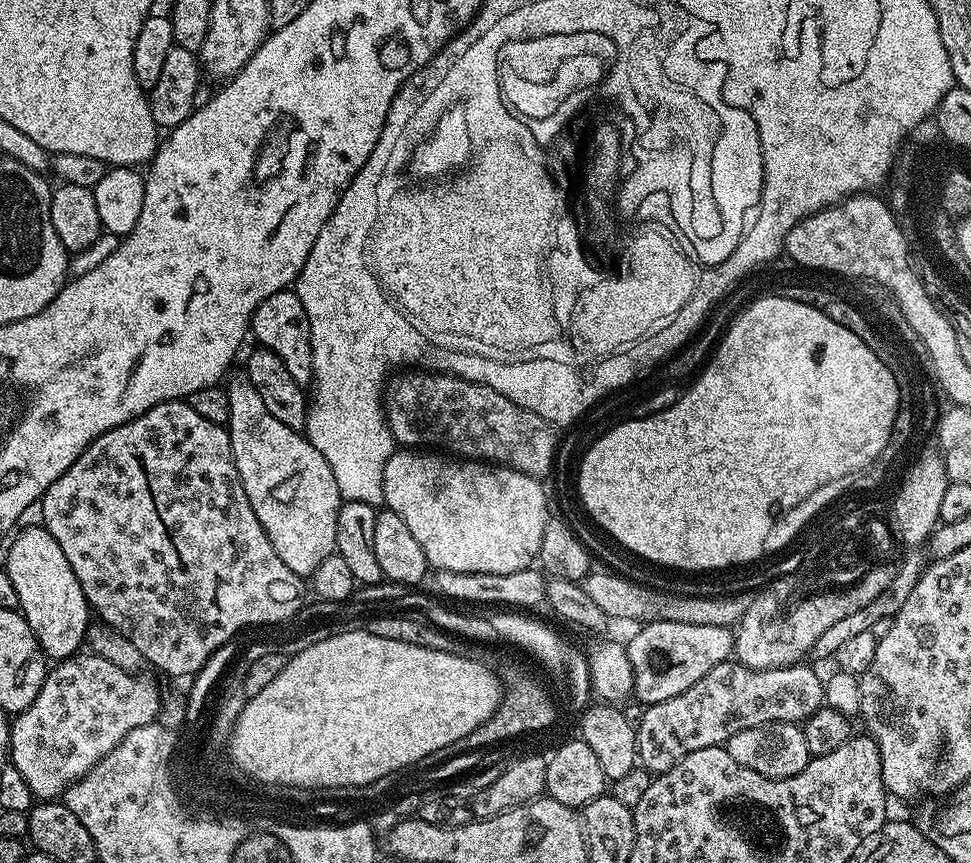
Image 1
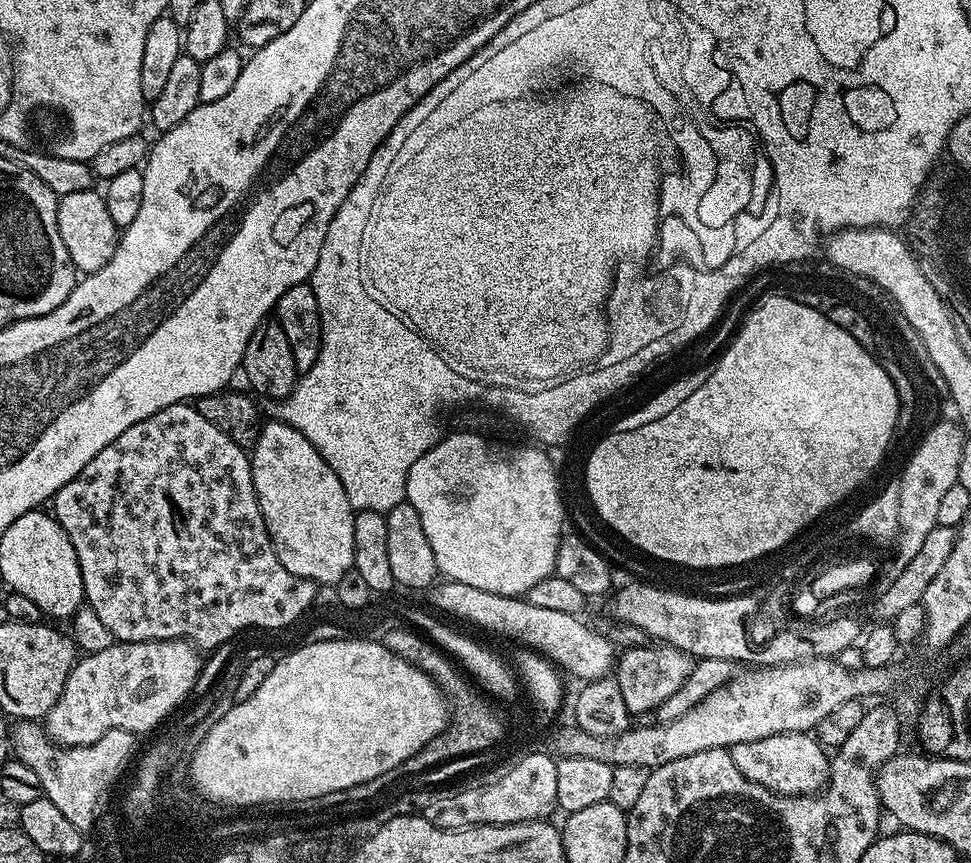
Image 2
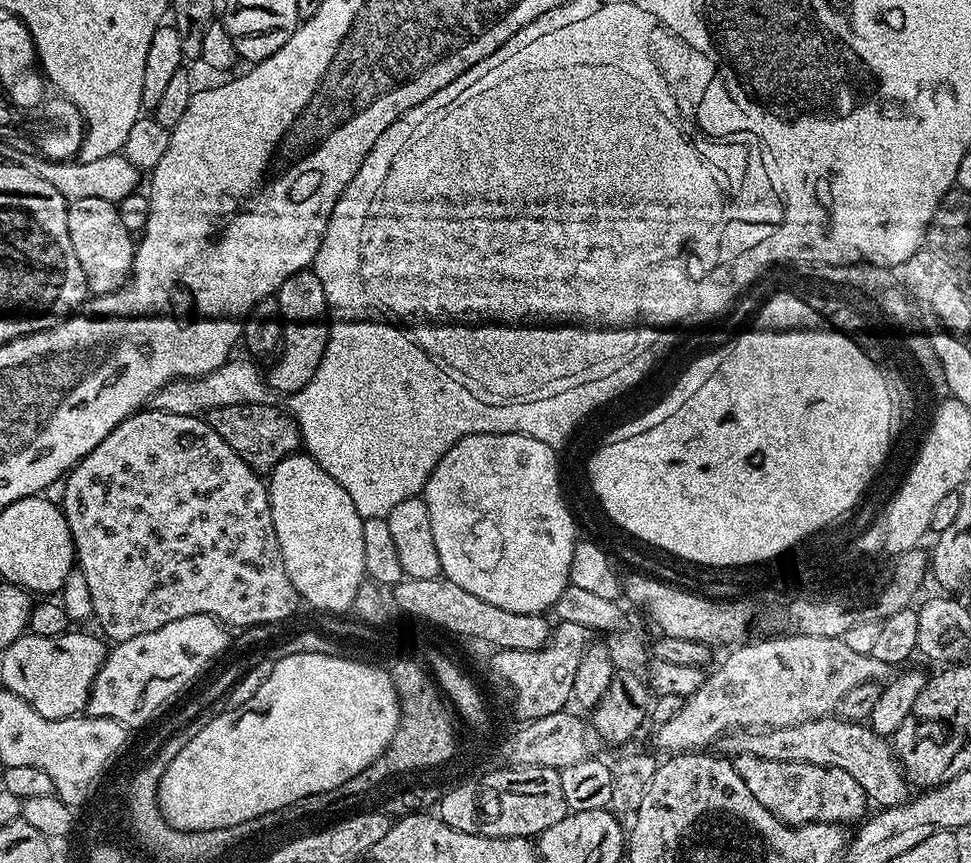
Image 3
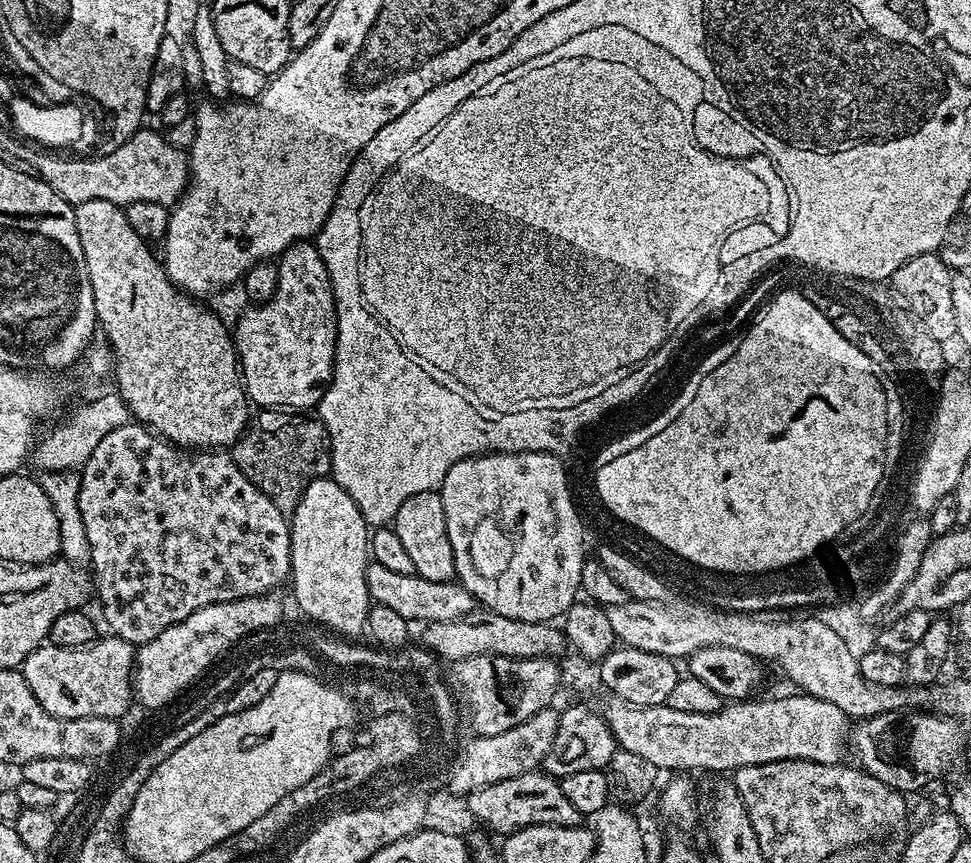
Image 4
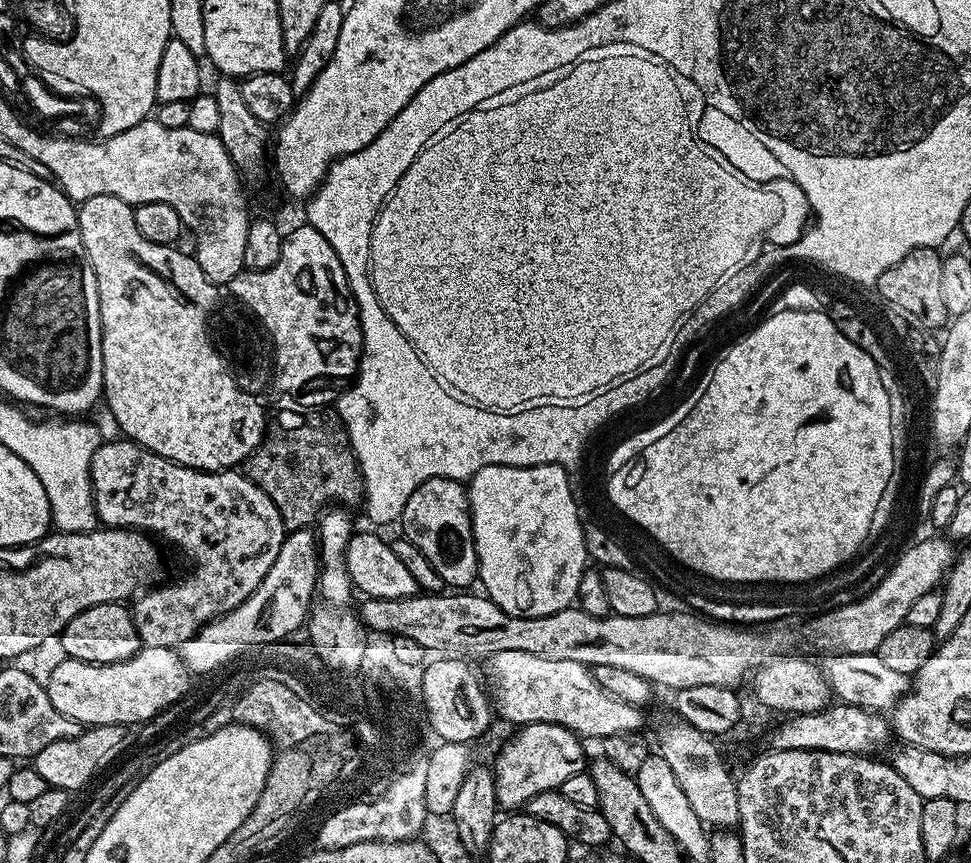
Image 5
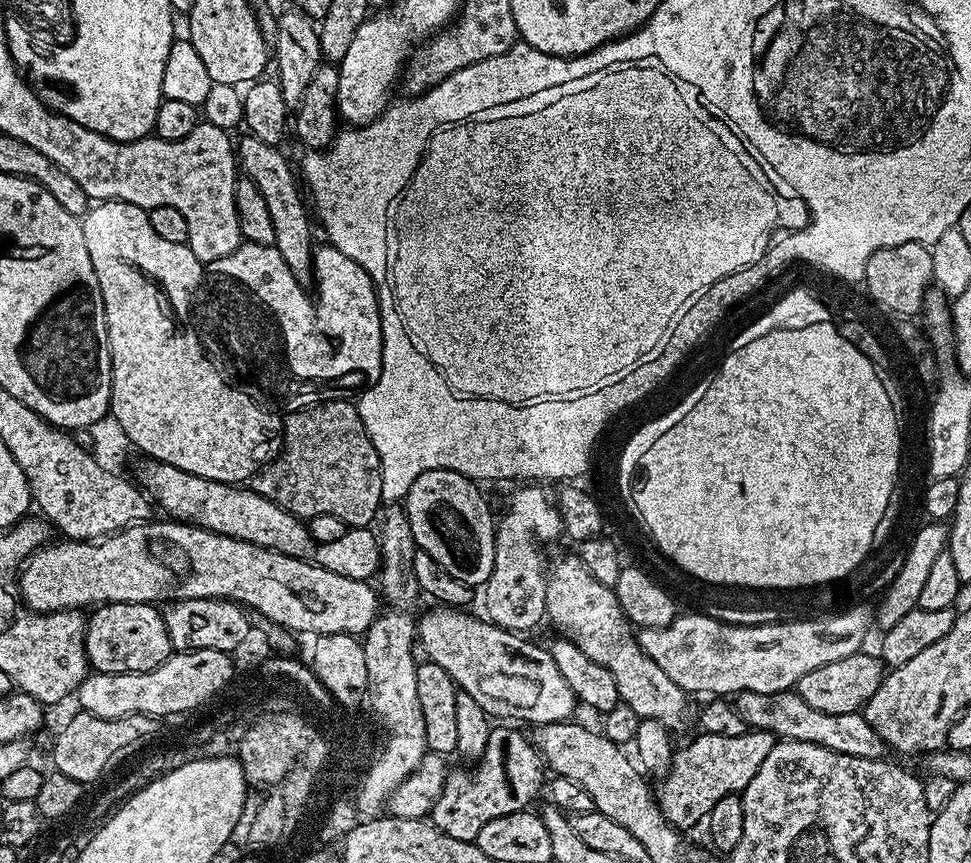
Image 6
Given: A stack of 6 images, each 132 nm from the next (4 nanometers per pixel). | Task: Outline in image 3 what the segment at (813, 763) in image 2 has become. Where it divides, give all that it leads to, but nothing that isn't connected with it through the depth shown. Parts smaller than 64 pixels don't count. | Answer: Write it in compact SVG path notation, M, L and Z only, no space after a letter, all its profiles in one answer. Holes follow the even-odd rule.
M749 752L731 757L731 762L734 770L738 770L738 778L746 782L746 790L750 790L750 794L754 794L754 798L758 798L758 802L762 802L762 806L766 806L766 810L770 810L770 814L777 816L783 824L799 826L817 823L848 826L851 820L859 821L865 815L864 807L869 807L870 804L862 786L858 786L858 782L850 778L850 774L846 774L846 770L806 762L782 762L774 758L758 758Z

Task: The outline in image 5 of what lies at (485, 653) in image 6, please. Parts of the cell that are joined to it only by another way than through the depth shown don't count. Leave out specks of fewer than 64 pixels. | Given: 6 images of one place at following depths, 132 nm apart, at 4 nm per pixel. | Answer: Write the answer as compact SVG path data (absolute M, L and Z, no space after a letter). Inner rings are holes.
M516 650L493 652L485 660L488 661L482 667L482 672L490 685L490 699L499 719L501 716L515 726L550 722L566 726L589 741L599 741L605 736L617 736L623 732L641 731L645 713L606 694L606 690L602 690L592 676L589 665L554 662L554 658L538 658L534 654Z

